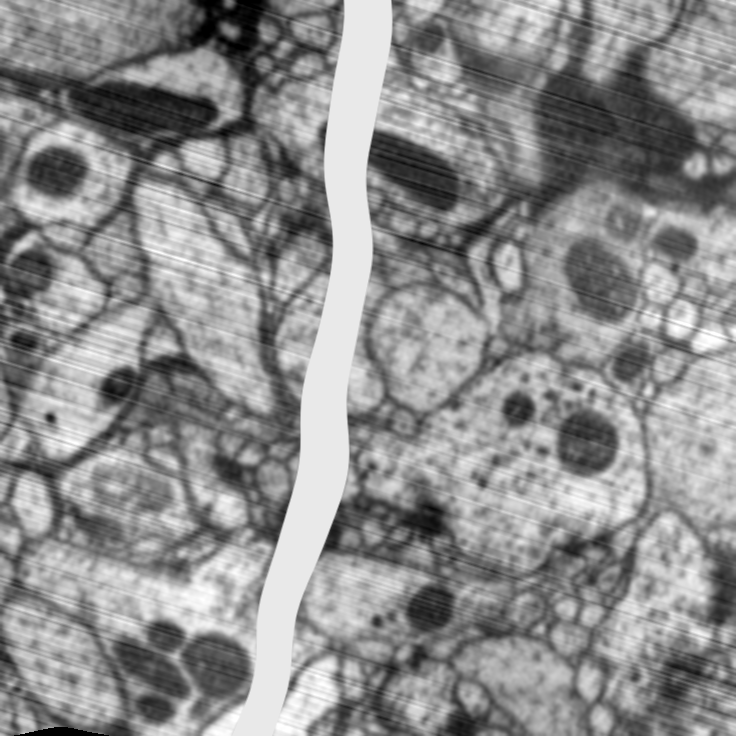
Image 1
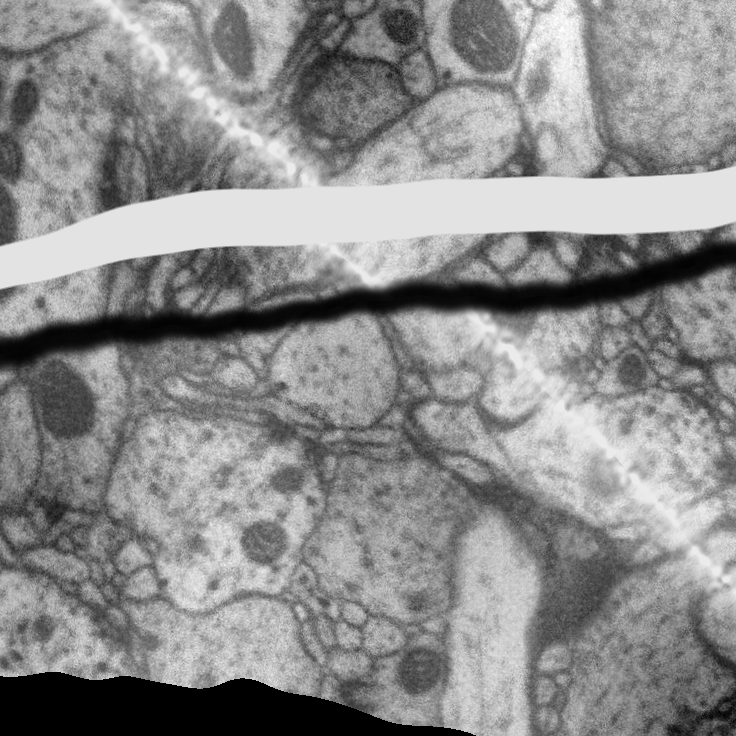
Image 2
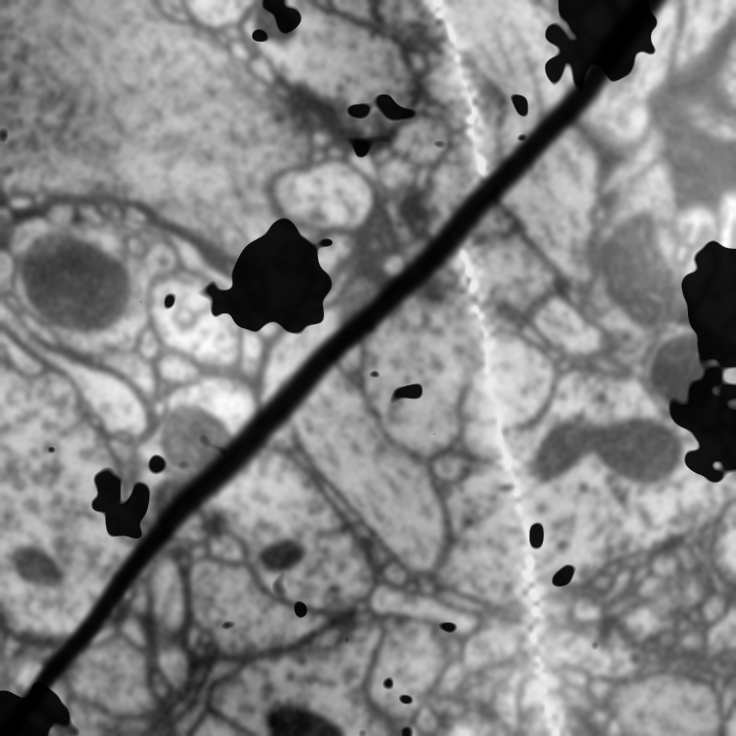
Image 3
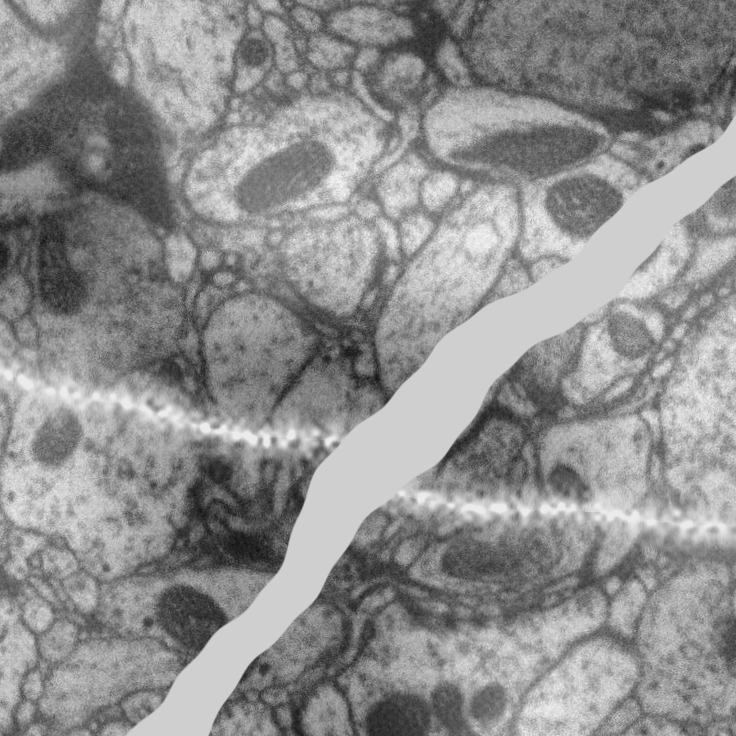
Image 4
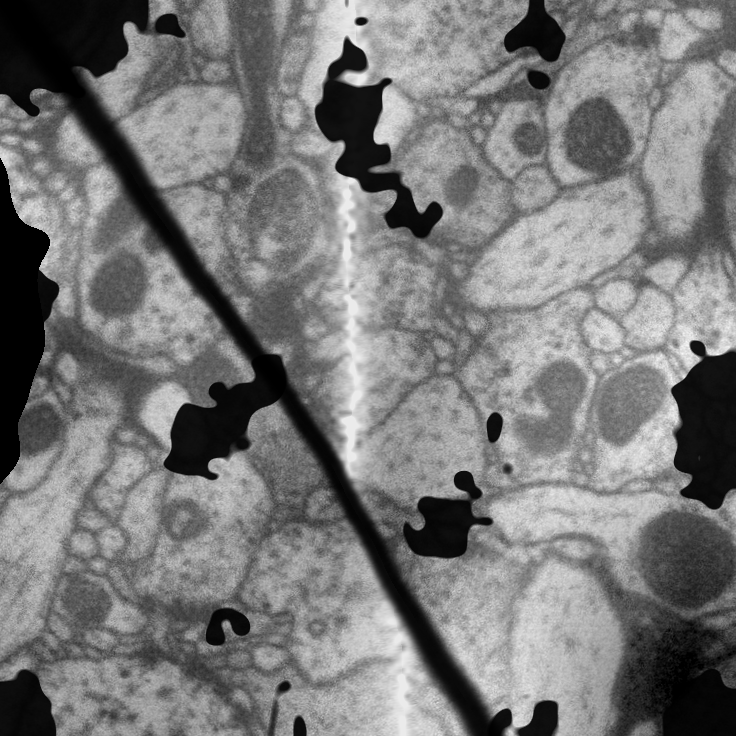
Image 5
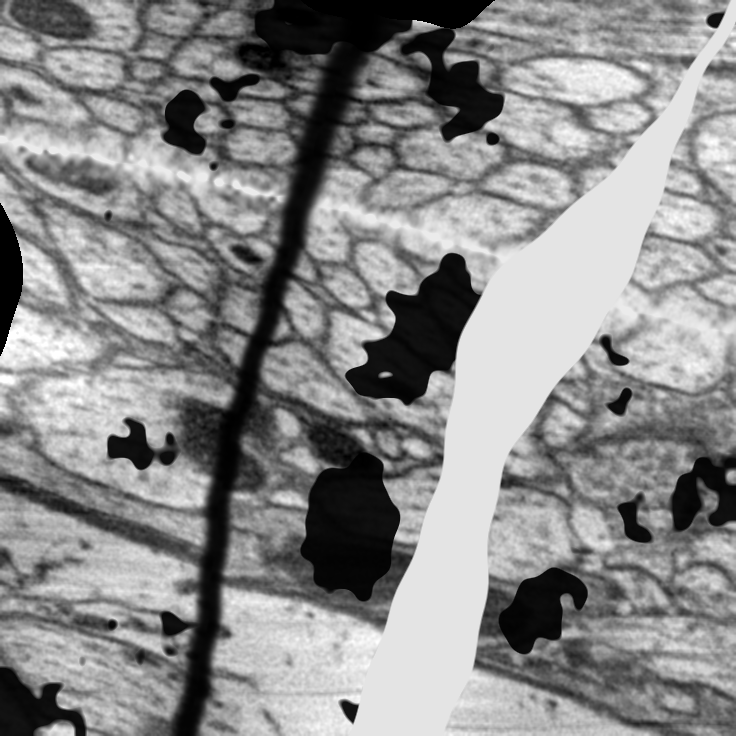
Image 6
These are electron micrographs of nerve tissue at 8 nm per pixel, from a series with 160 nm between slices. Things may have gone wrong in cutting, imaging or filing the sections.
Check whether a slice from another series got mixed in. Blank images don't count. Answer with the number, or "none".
6

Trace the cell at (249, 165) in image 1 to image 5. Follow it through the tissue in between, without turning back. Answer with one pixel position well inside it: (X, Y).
(646, 327)

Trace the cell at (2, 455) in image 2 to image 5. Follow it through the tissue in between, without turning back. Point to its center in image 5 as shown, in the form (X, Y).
(140, 518)

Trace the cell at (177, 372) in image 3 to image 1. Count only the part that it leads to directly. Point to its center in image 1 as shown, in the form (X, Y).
(65, 236)

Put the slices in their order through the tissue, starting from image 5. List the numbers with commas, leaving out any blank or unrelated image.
5, 2, 4, 1, 3

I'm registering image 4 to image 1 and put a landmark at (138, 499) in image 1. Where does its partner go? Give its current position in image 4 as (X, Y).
(495, 563)

